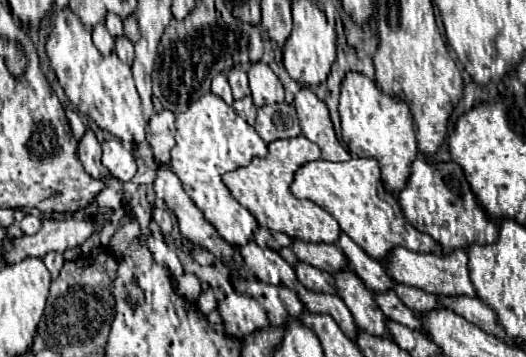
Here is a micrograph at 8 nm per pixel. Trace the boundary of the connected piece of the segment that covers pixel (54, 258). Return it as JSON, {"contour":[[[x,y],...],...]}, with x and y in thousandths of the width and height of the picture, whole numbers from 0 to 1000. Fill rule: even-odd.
{"contour":[[[91,709],[91,714],[84,720],[84,737],[87,737],[95,770],[99,770],[99,776],[110,776],[110,765],[114,765],[114,754],[118,754],[118,742],[122,742],[122,720],[118,720],[114,709]]]}

